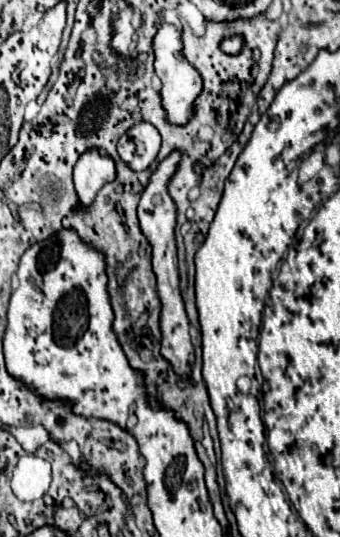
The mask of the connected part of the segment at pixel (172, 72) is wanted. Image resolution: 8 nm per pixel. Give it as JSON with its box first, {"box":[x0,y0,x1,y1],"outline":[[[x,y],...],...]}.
{"box":[152,19,203,125],"outline":[[[160,19],[158,31],[152,39],[154,49],[154,67],[156,75],[162,81],[162,105],[166,109],[168,121],[176,125],[184,125],[192,117],[192,105],[203,88],[203,81],[198,71],[184,59],[182,55],[182,27]]]}

